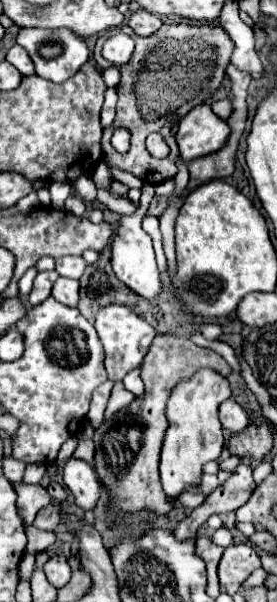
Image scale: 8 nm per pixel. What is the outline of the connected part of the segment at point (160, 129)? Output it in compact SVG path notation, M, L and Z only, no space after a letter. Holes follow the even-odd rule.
M121 25L111 31L105 31L99 35L93 57L101 69L107 67L107 61L101 57L101 45L105 39L117 35L117 31L129 35L135 39L135 51L131 55L131 61L121 69L123 79L117 87L119 101L117 101L117 115L115 121L109 129L103 131L101 147L103 147L103 159L111 165L117 165L135 177L139 177L143 183L157 185L167 179L173 179L177 175L177 143L175 135L171 133L175 121L183 115L187 115L193 107L199 103L207 103L215 99L215 93L219 91L223 79L225 79L225 69L231 61L231 49L233 41L227 37L223 27L211 27L211 25L161 25L161 29L149 37L139 37L133 33L131 27ZM125 127L131 133L131 149L121 155L111 147L111 135L115 129ZM149 133L161 133L171 147L171 153L165 159L153 159L147 149L145 149L145 137Z

